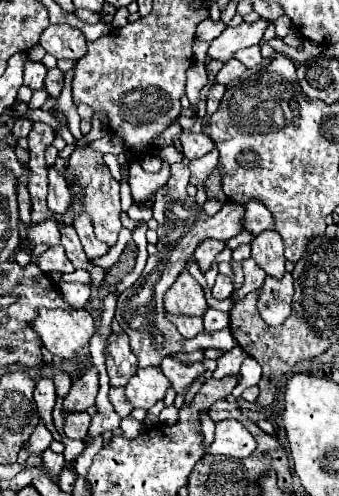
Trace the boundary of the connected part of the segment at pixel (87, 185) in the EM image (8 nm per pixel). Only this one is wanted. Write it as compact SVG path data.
M77 146L77 150L71 154L69 158L69 164L67 164L67 170L65 170L65 176L71 184L77 184L81 190L83 190L83 204L79 204L73 196L73 202L71 206L67 208L67 212L63 214L63 222L67 226L73 226L73 220L79 212L87 212L91 214L91 220L93 220L93 230L95 230L95 236L113 246L117 242L117 236L119 236L119 230L121 230L121 220L119 220L119 212L121 212L121 204L119 204L119 182L111 176L109 168L105 166L103 162L103 154L87 148L87 146Z

